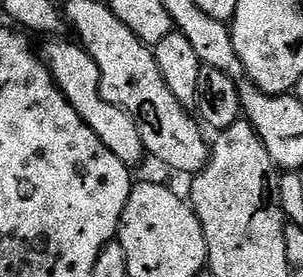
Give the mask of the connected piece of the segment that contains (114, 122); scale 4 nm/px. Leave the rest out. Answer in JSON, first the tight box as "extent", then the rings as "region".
{"extent":[41,38,145,166],"region":[[[63,38],[48,39],[44,43],[48,44],[41,48],[41,59],[51,71],[55,85],[65,96],[69,106],[73,106],[73,110],[77,110],[77,114],[89,126],[89,130],[93,130],[93,134],[97,134],[97,138],[101,138],[101,142],[105,142],[105,147],[113,150],[113,154],[117,154],[117,158],[121,158],[121,162],[125,162],[129,166],[141,163],[143,156],[145,157],[141,134],[137,134],[137,126],[133,122],[133,118],[129,118],[129,114],[125,114],[125,110],[103,100],[99,89],[97,62],[93,62],[91,55],[78,43],[70,44],[67,40],[59,39]]]}

